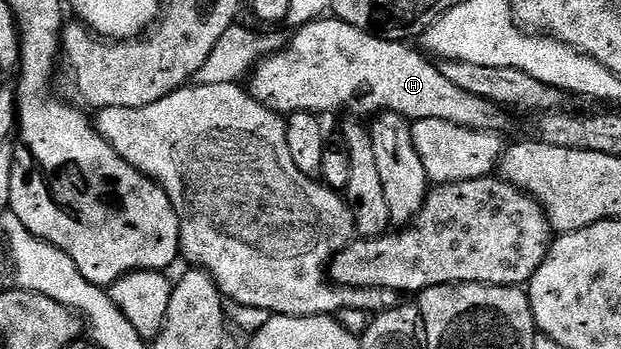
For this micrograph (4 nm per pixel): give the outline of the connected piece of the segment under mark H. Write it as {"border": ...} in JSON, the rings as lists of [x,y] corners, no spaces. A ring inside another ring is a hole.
{"border":[[[337,19],[326,20],[310,21],[307,25],[301,26],[291,36],[285,48],[264,58],[254,69],[248,81],[248,88],[257,101],[264,103],[264,107],[279,115],[292,113],[323,115],[322,113],[338,113],[341,109],[347,109],[350,115],[358,119],[367,119],[366,117],[370,116],[373,118],[379,113],[395,113],[411,123],[420,119],[440,119],[444,123],[452,123],[465,129],[485,133],[493,129],[493,132],[499,135],[505,134],[511,114],[503,106],[488,99],[480,99],[480,95],[468,95],[468,91],[463,91],[456,87],[456,83],[444,79],[441,68],[425,52],[417,48],[414,50],[413,44],[388,41]],[[490,120],[498,122],[489,125],[486,121]]]}

